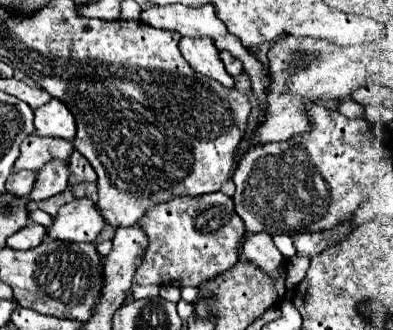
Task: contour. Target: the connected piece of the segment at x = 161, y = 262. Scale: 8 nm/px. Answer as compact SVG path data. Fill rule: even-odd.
M221 191L159 203L151 207L137 225L149 239L145 259L135 271L135 283L139 285L199 287L237 263L237 247L245 235L245 225L235 211L233 199Z

